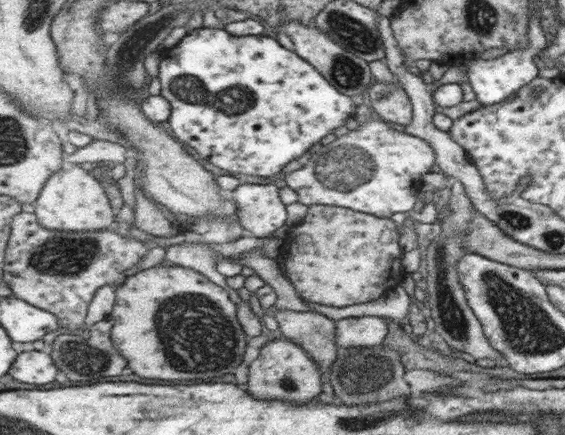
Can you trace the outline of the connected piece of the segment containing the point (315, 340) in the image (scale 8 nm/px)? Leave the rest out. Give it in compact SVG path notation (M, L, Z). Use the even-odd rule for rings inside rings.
M276 310L273 318L281 337L302 347L306 355L320 365L322 376L328 374L336 358L335 322L322 314L308 310L305 312Z

